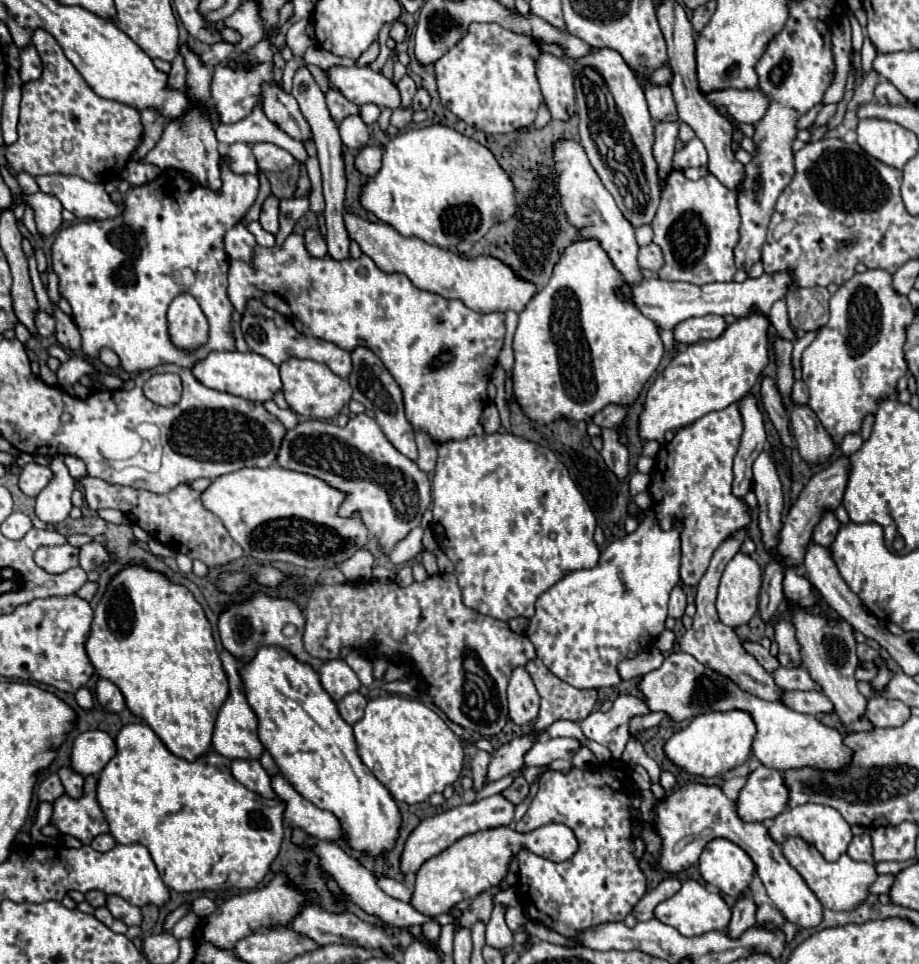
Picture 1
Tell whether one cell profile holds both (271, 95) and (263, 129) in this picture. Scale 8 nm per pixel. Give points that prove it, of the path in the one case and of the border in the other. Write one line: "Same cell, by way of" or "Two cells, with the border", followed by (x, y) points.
Two cells, with the border (261, 102), (261, 108), (269, 117), (269, 120), (279, 125), (280, 129), (283, 129), (290, 137), (305, 142)

